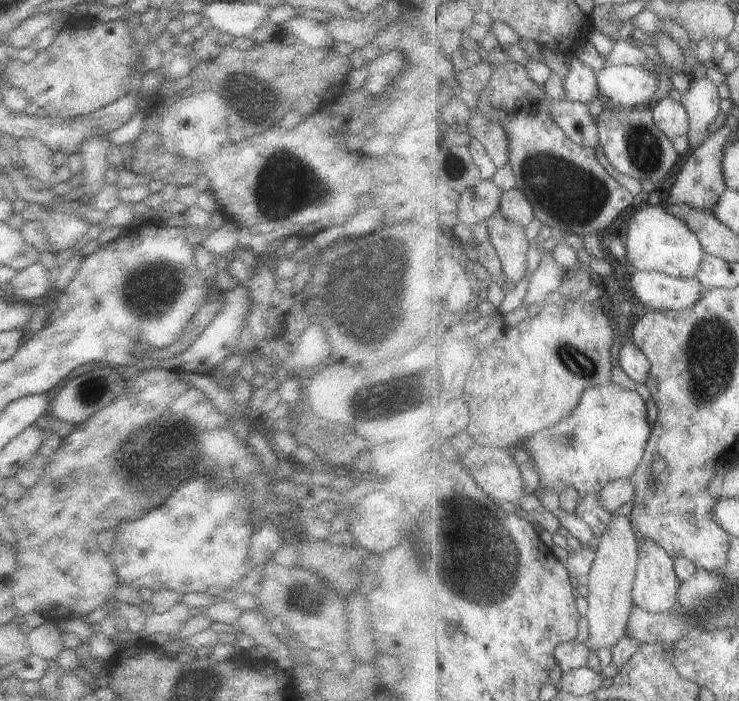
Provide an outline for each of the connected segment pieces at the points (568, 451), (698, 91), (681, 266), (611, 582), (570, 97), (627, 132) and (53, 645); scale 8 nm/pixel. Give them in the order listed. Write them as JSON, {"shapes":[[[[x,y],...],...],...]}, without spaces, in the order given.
{"shapes":[[[[611,382],[608,385],[589,387],[589,390],[583,394],[583,400],[579,402],[579,408],[575,408],[571,416],[561,420],[559,426],[555,424],[551,428],[545,428],[543,432],[537,432],[535,436],[531,436],[531,440],[527,440],[527,444],[522,446],[533,455],[537,472],[541,477],[540,490],[548,489],[559,495],[567,488],[574,488],[581,495],[585,492],[597,494],[610,482],[633,476],[646,455],[646,446],[652,428],[647,420],[647,404],[641,398],[641,394]]],[[[690,79],[688,91],[683,94],[681,102],[690,116],[687,138],[689,148],[693,152],[708,139],[721,122],[719,90],[709,80]]],[[[639,202],[639,209],[628,222],[626,230],[626,257],[635,269],[659,271],[674,277],[695,277],[705,258],[704,248],[691,227],[679,217],[673,216],[666,206]]],[[[615,512],[600,542],[590,554],[591,568],[585,581],[589,588],[588,609],[585,616],[589,626],[589,636],[583,642],[593,652],[601,647],[612,648],[628,634],[628,622],[634,607],[632,592],[638,569],[639,538],[634,531],[630,517]]],[[[569,52],[559,58],[565,60],[568,74],[564,79],[564,98],[568,101],[590,103],[600,96],[598,72],[579,60],[575,53]]],[[[651,106],[619,112],[605,109],[599,114],[596,123],[605,158],[624,175],[659,184],[679,160],[671,140],[655,122]]],[[[51,620],[33,627],[26,634],[26,641],[30,648],[30,654],[49,660],[56,658],[63,652],[66,646],[63,644],[63,632],[57,628]]]]}

